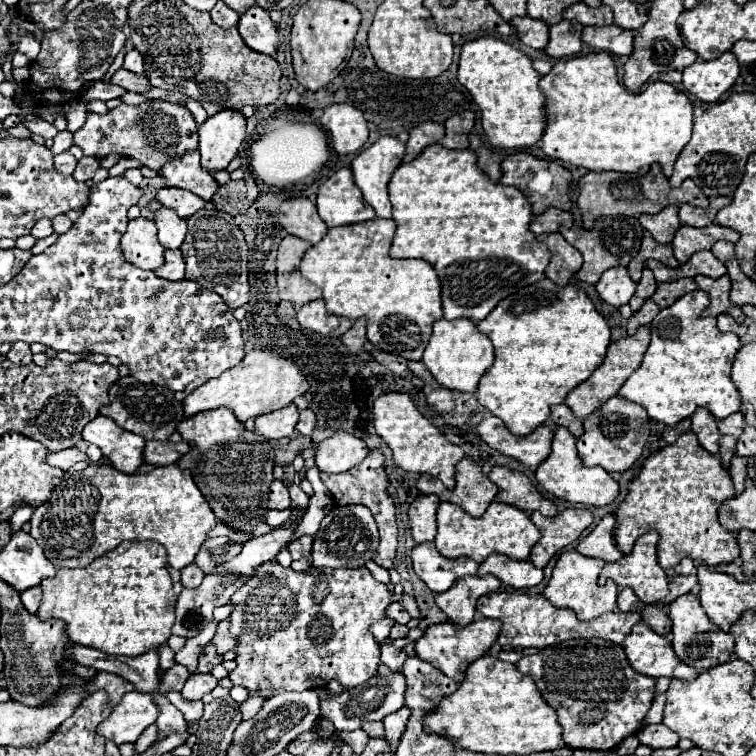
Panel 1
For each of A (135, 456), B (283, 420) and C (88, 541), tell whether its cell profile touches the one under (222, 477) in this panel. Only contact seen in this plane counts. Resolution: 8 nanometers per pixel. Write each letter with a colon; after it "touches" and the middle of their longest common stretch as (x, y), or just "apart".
A: apart
B: touches (262, 436)
C: touches (199, 490)

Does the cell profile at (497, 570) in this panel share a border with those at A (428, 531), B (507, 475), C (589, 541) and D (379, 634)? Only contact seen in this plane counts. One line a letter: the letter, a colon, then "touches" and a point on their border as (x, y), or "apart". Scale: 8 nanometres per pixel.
A: apart
B: apart
C: apart
D: apart

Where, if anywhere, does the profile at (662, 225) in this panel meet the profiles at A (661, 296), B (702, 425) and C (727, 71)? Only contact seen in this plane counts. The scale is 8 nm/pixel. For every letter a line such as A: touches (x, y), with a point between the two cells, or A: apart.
A: apart
B: apart
C: apart

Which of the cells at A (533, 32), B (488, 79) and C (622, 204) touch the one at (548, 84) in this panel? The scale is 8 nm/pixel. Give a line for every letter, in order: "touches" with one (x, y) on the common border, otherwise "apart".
A: apart
B: touches (543, 108)
C: touches (632, 172)

